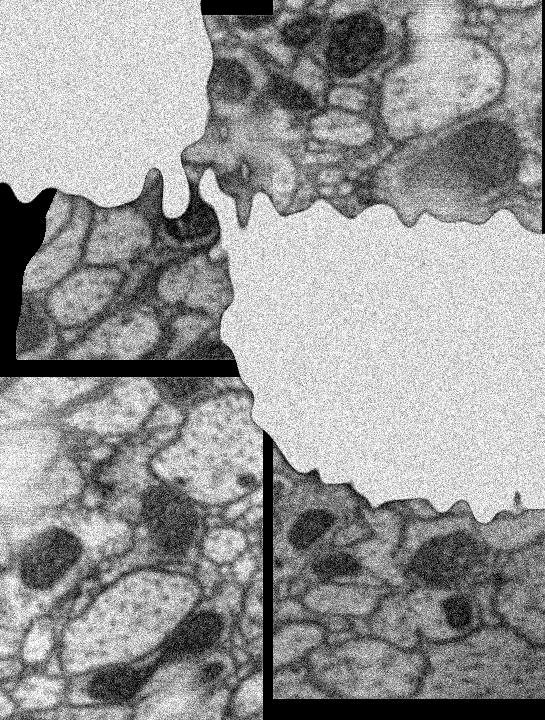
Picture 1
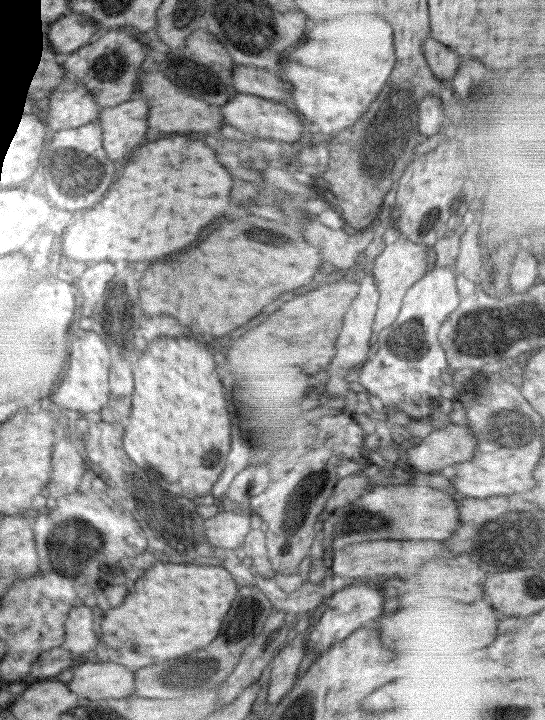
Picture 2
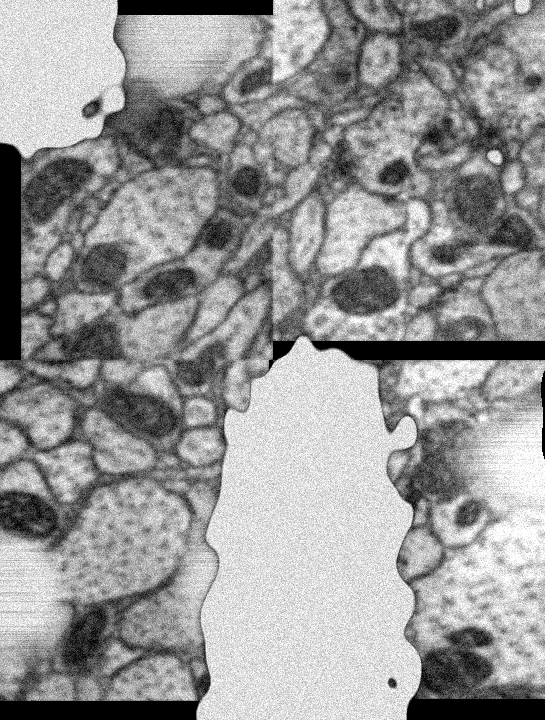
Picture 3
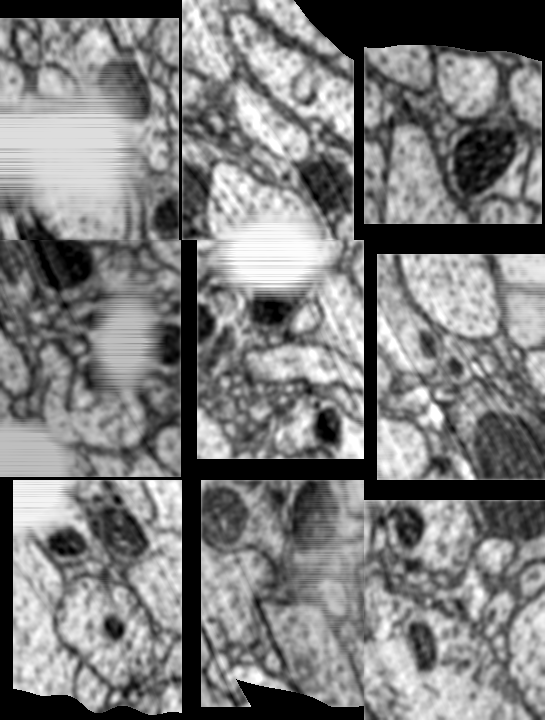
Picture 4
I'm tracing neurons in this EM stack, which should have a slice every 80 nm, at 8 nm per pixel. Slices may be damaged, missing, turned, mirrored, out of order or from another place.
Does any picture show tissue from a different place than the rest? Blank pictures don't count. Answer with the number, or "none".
none

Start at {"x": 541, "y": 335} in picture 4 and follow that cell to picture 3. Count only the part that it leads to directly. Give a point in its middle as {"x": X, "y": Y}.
{"x": 119, "y": 451}

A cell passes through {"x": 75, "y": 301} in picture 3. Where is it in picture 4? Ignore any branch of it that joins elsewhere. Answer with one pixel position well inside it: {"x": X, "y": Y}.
{"x": 7, "y": 81}

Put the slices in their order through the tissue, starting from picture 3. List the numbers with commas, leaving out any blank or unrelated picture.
3, 2, 1, 4

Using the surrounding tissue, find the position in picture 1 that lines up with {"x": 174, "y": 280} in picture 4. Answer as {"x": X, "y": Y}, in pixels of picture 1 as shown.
{"x": 248, "y": 553}

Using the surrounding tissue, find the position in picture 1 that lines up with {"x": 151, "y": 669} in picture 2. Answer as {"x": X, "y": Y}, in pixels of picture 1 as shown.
{"x": 92, "y": 675}

